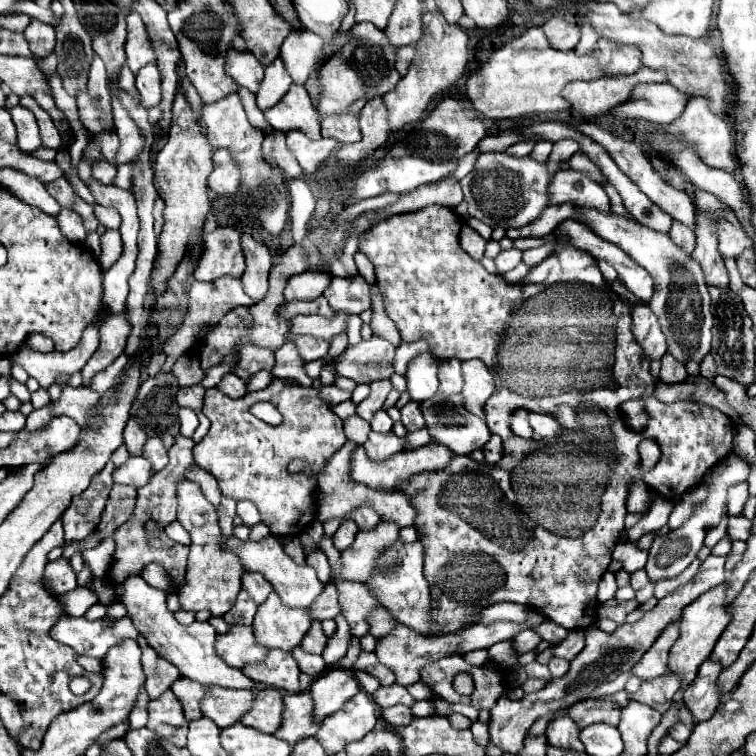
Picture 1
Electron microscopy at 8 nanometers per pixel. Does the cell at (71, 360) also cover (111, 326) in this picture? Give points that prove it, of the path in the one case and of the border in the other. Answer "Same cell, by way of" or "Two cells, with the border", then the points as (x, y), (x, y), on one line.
Two cells, with the border (81, 372), (81, 370), (84, 368), (84, 365), (86, 365), (86, 363), (92, 358), (92, 355), (98, 350), (100, 320)

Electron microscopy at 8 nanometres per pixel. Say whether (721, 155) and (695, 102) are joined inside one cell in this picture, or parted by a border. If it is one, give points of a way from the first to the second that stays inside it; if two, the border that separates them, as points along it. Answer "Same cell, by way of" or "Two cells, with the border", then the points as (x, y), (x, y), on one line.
Same cell, by way of (707, 129)

